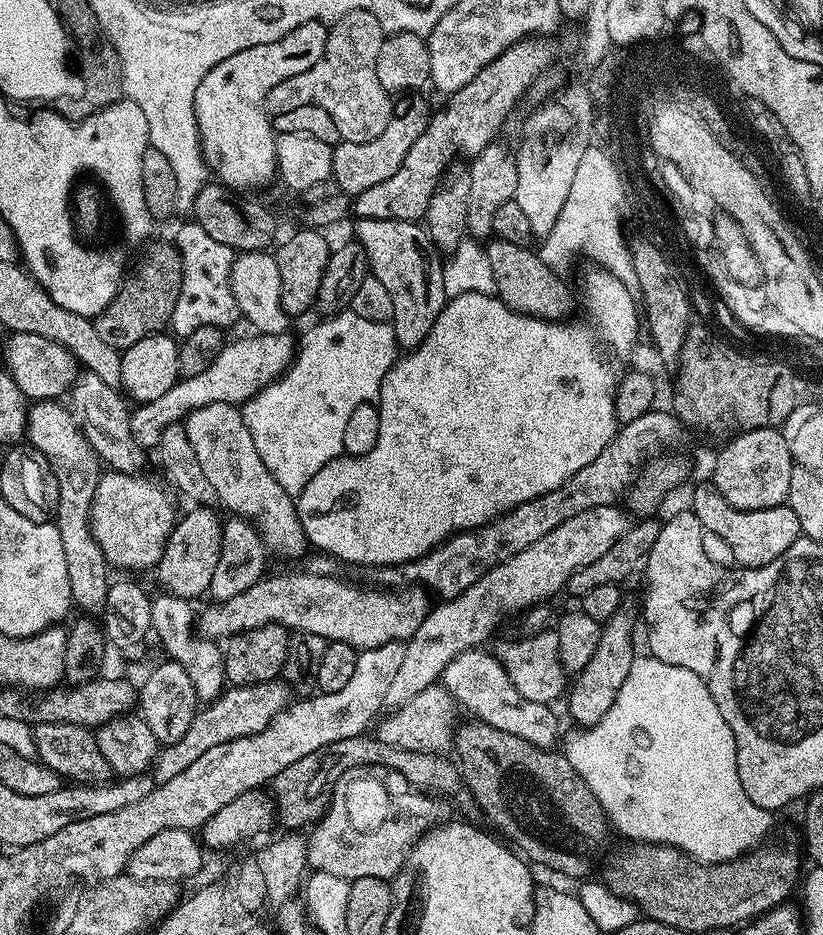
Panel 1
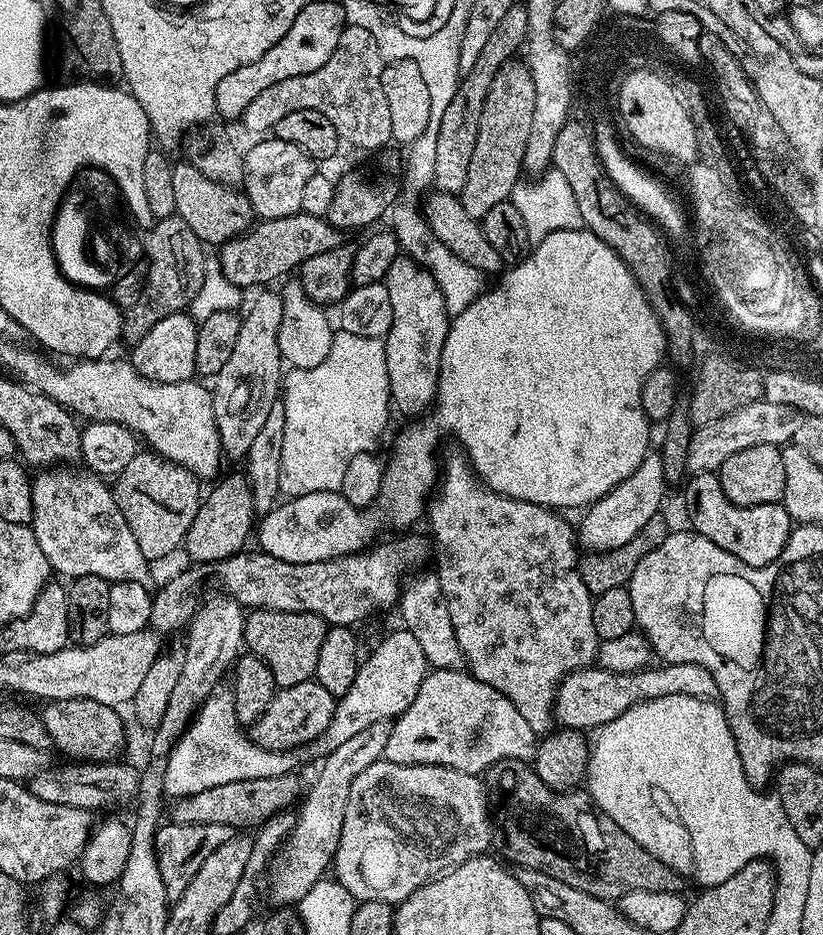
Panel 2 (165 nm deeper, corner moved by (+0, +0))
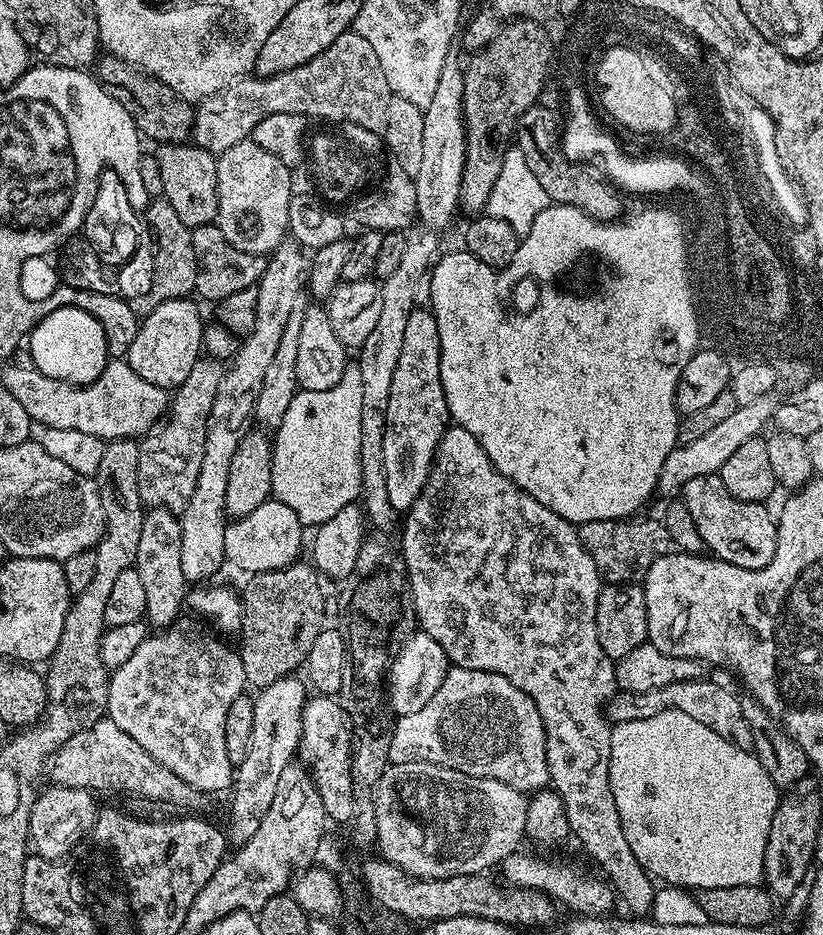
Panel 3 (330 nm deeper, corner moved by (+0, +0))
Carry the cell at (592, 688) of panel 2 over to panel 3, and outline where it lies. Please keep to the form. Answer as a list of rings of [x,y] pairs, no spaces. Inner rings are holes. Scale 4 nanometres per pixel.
[[[708,679],[670,682],[670,686],[660,686],[658,690],[645,692],[617,691],[606,705],[606,715],[613,725],[617,725],[622,722],[638,722],[642,718],[654,718],[654,714],[678,710],[689,718],[702,722],[702,726],[707,726],[708,729],[714,730],[714,734],[726,738],[726,742],[739,748],[751,749],[752,728],[746,722],[746,714],[742,714],[740,696]]]

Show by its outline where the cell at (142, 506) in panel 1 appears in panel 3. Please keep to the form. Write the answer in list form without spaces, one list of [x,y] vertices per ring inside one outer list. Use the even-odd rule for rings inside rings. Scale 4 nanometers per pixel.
[[[215,358],[197,360],[186,382],[175,389],[166,413],[167,419],[139,441],[138,486],[145,505],[153,508],[168,508],[181,513],[194,494],[198,472],[202,470],[202,456],[206,454],[206,430],[210,418],[210,406],[222,382],[225,369]]]

